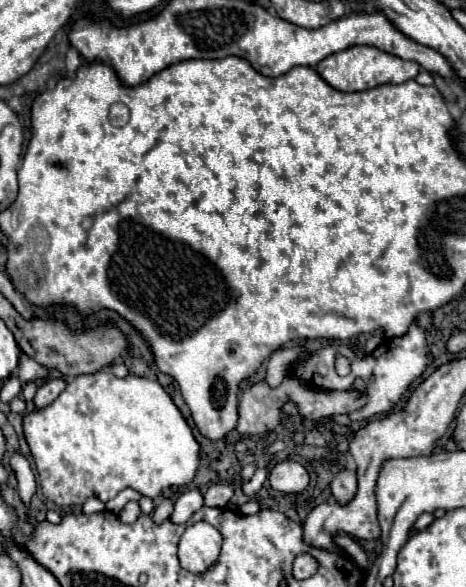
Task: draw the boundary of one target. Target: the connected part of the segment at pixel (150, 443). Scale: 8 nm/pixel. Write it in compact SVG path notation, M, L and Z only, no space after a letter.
M109 369L75 377L51 405L27 413L23 435L35 459L43 495L59 507L83 505L93 495L109 501L125 487L133 487L145 497L157 497L163 489L187 485L199 465L199 445L169 393L153 379L137 375L119 379Z

